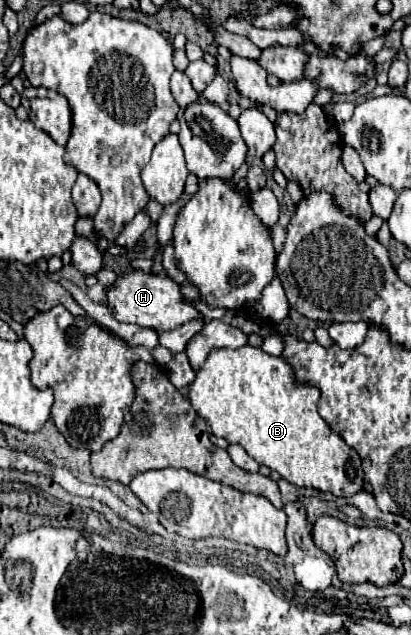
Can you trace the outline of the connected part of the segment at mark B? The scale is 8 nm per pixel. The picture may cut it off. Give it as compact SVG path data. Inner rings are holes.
M252 345L240 349L212 349L204 367L196 371L194 381L186 383L182 393L194 411L206 419L216 437L242 445L252 459L280 473L288 483L328 491L334 497L350 497L364 489L358 453L348 447L316 411L320 389L300 383L294 375L294 367L286 359L268 355Z

